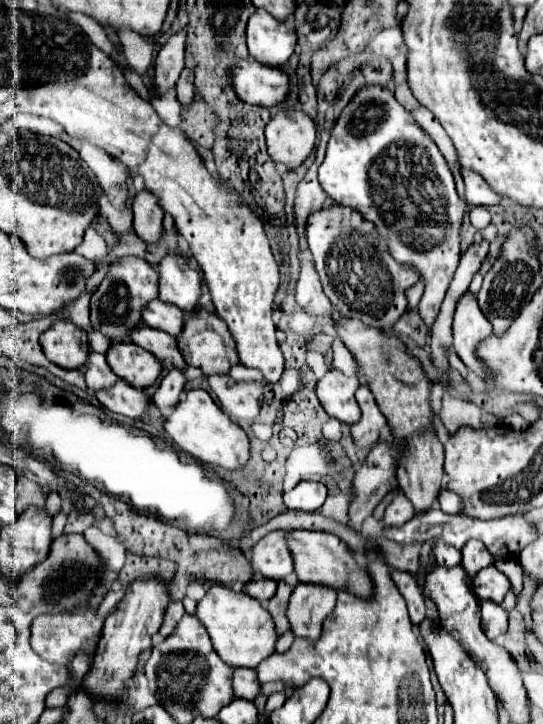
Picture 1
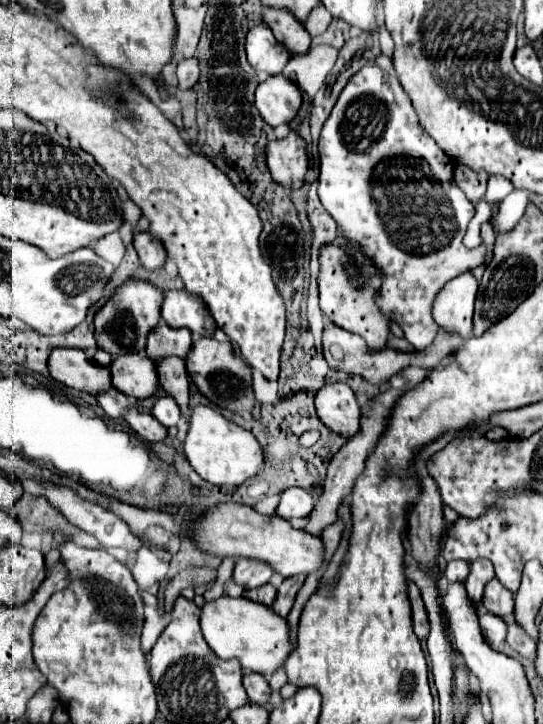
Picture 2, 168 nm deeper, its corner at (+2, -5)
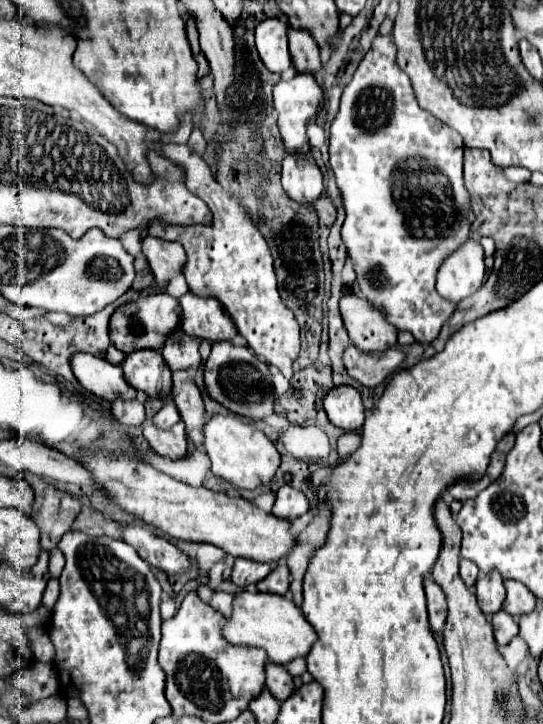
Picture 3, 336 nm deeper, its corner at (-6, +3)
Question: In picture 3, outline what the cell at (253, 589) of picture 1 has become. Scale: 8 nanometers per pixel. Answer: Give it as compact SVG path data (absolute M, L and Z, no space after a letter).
M281 561L271 575L267 575L267 579L263 579L259 585L259 591L267 591L267 593L275 593L275 595L285 595L289 589L289 567Z

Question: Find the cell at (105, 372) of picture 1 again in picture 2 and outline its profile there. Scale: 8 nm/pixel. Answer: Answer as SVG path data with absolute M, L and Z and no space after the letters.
M117 389L99 395L97 401L99 401L99 405L103 407L103 411L105 411L109 417L113 417L113 419L123 417L123 415L131 409L131 405L133 405L133 403L129 401L129 397L123 395L123 393L117 391Z

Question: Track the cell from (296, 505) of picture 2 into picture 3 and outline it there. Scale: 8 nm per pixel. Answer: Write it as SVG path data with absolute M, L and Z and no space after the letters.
M283 485L277 489L277 501L273 505L273 515L291 521L295 517L301 517L307 511L309 511L309 499L305 497L303 491L291 485Z

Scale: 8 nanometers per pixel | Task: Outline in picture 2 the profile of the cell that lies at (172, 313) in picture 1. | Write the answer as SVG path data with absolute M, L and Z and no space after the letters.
M165 323L157 325L147 339L147 357L153 361L179 355L181 359L187 357L191 349L191 333L187 329L171 329Z

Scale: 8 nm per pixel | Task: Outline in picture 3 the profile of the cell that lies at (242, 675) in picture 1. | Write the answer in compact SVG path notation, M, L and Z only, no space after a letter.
M267 663L265 665L265 675L267 675L265 687L282 704L293 691L293 677L285 671L283 665L277 665L277 663Z

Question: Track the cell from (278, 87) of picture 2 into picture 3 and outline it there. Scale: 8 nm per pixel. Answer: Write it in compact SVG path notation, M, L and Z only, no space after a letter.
M311 73L295 75L291 81L279 81L273 87L273 107L277 111L277 123L279 123L279 131L281 131L287 151L305 153L311 157L309 141L305 135L305 125L309 123L309 119L313 119L313 115L317 113L321 103L323 103L323 91Z

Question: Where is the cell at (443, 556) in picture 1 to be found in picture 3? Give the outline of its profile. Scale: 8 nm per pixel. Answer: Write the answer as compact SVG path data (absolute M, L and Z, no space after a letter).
M461 559L461 579L467 587L475 585L477 575L479 575L479 569L475 567L475 563L471 563L469 559Z

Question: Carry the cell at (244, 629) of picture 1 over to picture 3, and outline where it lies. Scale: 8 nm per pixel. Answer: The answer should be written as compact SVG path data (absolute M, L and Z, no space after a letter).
M239 591L233 597L233 613L223 625L223 637L233 645L265 649L267 659L279 665L285 665L295 657L305 657L317 639L315 629L307 623L307 619L291 599L259 591Z

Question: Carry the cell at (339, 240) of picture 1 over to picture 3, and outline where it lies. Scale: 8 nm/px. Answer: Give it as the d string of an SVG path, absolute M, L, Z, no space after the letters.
M343 283L343 287L345 295L339 301L339 309L353 345L361 351L385 351L395 347L397 329L387 323L383 313L373 307L373 303L367 303L361 295L355 295L353 283Z

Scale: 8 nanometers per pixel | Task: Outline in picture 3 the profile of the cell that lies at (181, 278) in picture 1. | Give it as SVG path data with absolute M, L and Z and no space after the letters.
M191 291L179 299L183 309L181 329L187 335L209 339L209 341L231 341L237 329L217 299L199 297Z

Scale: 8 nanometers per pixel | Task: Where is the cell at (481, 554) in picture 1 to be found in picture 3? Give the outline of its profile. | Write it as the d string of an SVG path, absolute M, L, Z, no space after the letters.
M497 571L487 573L485 577L477 579L475 583L475 595L481 611L485 615L491 615L501 609L501 603L505 599L505 587L503 587L503 577Z

